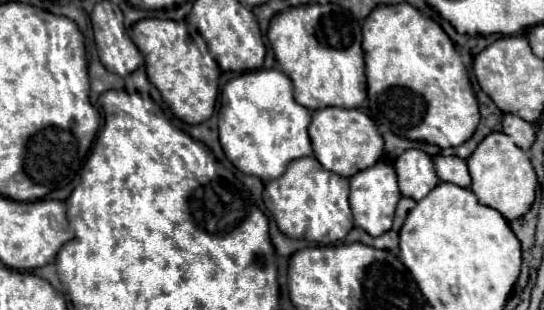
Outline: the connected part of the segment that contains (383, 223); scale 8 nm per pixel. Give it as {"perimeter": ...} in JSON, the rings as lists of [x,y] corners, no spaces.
{"perimeter":[[[377,162],[375,166],[371,166],[367,170],[361,170],[357,176],[351,178],[349,204],[351,204],[355,226],[363,228],[371,236],[381,236],[387,230],[391,230],[393,214],[395,214],[395,208],[397,208],[399,200],[401,200],[401,192],[397,188],[397,174],[393,164]]]}

